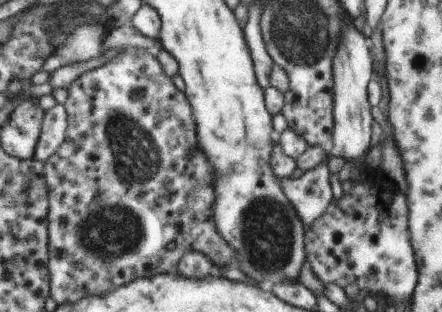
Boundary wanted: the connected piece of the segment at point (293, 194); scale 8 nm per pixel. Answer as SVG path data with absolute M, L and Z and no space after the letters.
M327 160L316 168L303 171L297 178L283 178L283 190L288 200L295 206L300 220L310 227L324 215L332 203L332 186Z

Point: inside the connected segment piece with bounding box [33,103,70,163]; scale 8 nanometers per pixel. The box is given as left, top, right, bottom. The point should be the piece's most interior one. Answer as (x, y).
(55, 122)

